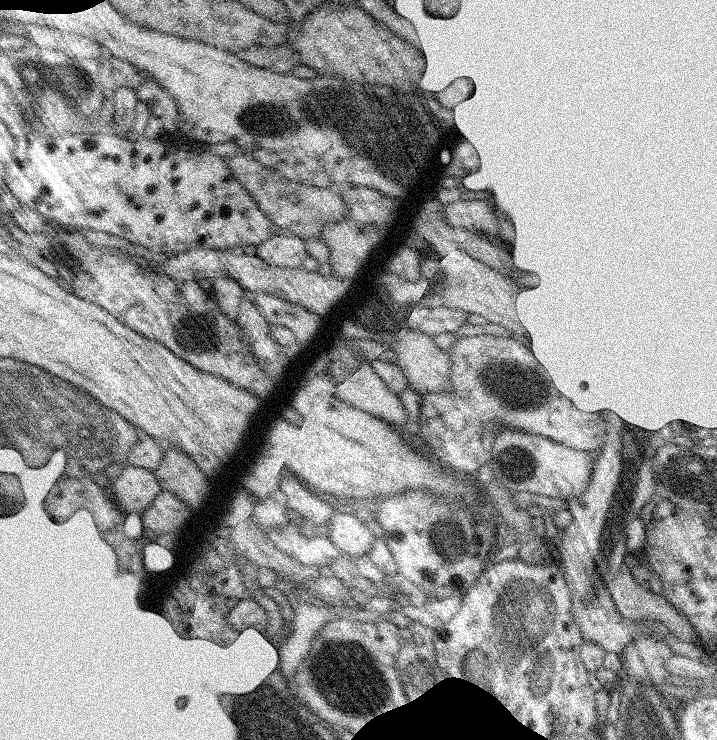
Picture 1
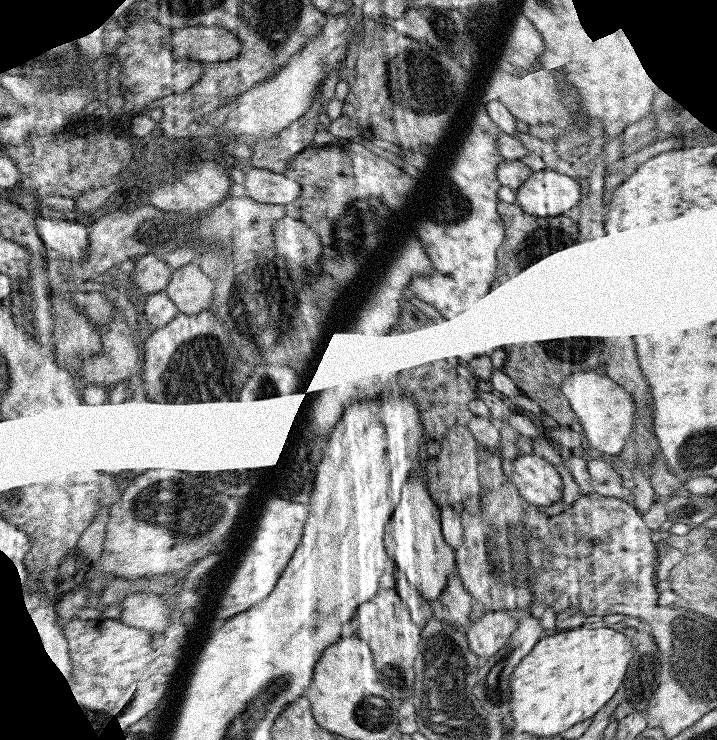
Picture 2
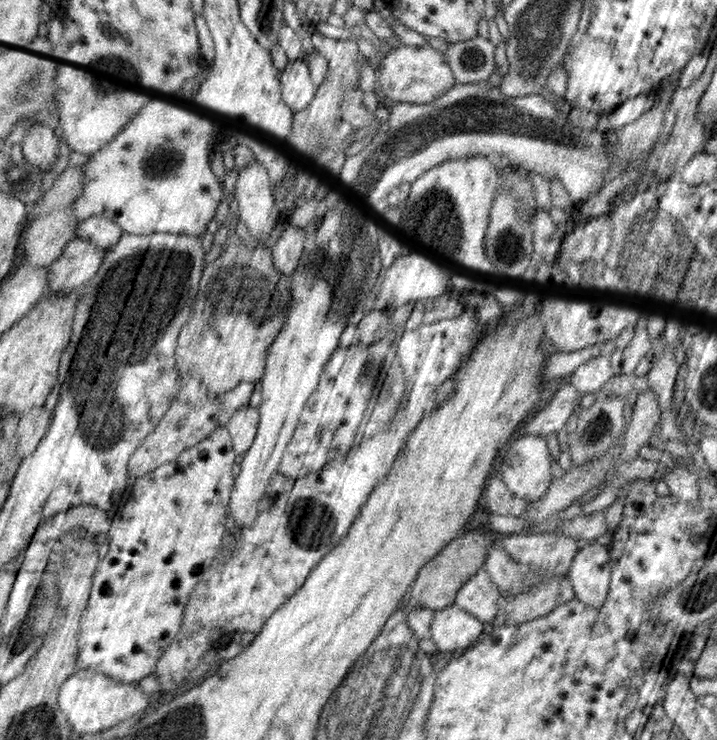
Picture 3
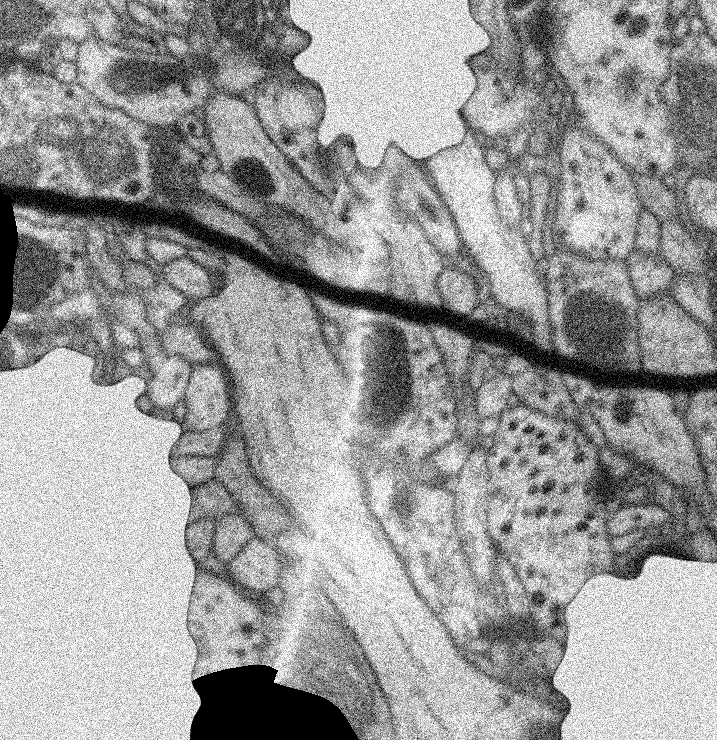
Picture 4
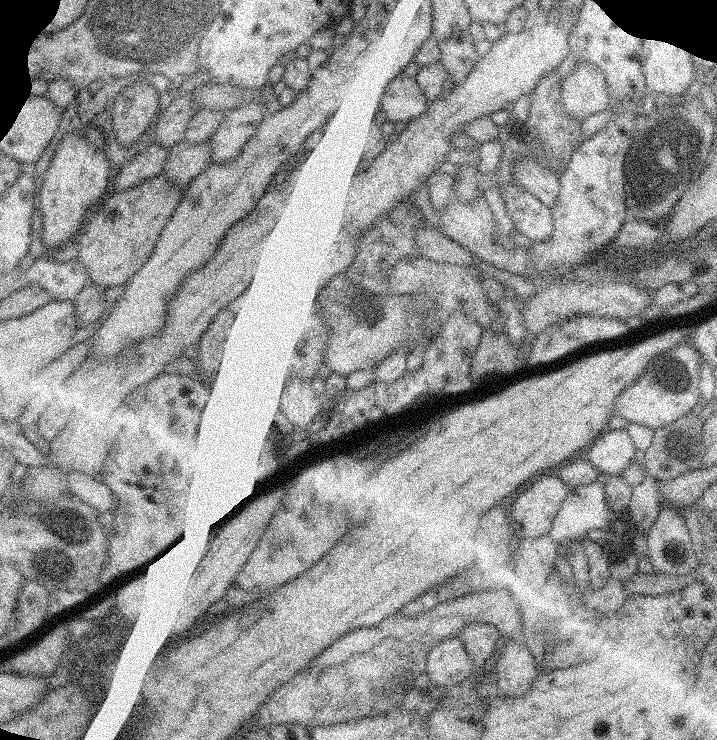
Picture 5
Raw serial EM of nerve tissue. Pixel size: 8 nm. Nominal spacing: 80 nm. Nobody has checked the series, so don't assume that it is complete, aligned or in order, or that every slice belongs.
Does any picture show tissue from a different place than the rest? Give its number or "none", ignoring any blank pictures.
2

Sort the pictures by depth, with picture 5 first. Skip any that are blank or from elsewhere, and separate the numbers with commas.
5, 4, 1, 3

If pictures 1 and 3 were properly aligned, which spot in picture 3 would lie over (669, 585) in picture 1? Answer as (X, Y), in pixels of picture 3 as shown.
(643, 79)

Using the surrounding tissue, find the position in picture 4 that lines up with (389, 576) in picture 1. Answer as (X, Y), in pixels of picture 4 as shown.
(144, 240)

